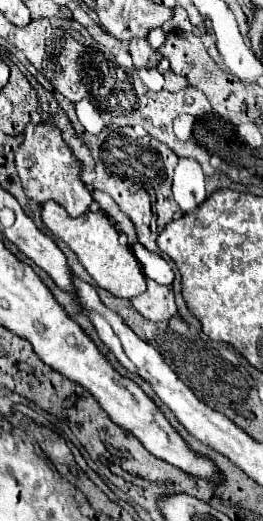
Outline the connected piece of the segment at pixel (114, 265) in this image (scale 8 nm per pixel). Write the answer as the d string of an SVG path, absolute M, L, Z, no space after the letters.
M49 200L43 204L41 212L43 224L51 230L53 236L63 240L79 258L79 262L85 266L85 270L93 276L93 280L105 288L107 292L119 296L119 298L133 298L145 290L145 276L141 274L141 266L131 252L129 246L123 246L119 242L119 232L111 224L111 220L99 210L99 212L85 212L79 218L69 216L57 202Z

